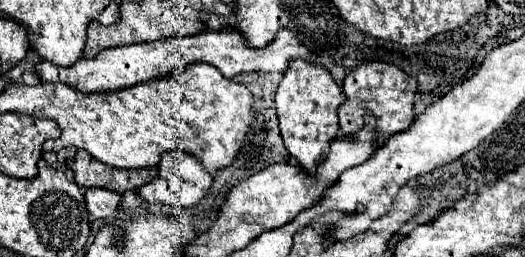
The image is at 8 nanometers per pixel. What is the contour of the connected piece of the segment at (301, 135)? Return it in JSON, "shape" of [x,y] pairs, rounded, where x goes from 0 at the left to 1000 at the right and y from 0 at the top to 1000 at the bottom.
{"shape":[[[558,230],[528,339],[524,416],[531,455],[535,525],[547,588],[570,626],[570,642],[592,681],[600,673],[608,626],[623,611],[623,580],[638,533],[646,533],[642,424],[657,393],[650,339],[638,323],[630,284],[600,245]]]}

